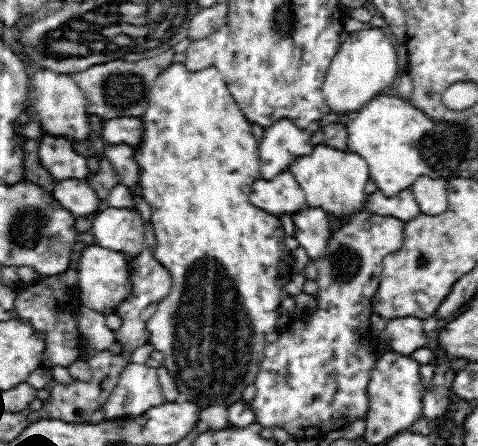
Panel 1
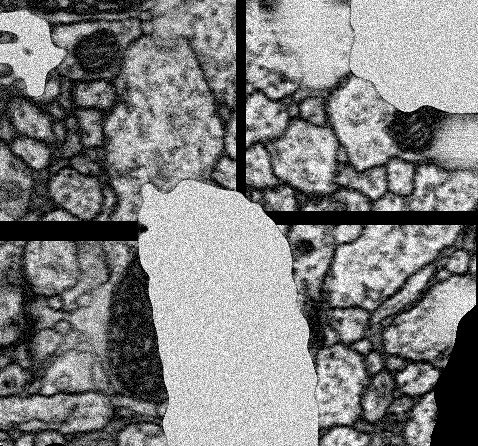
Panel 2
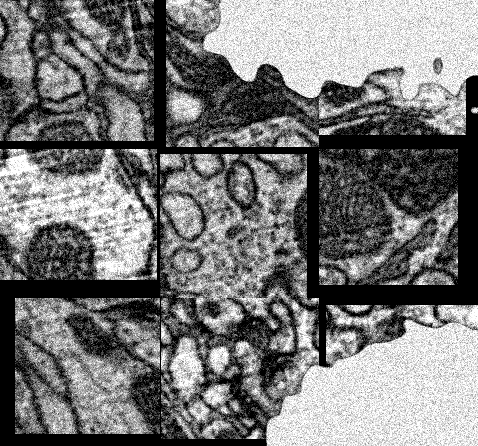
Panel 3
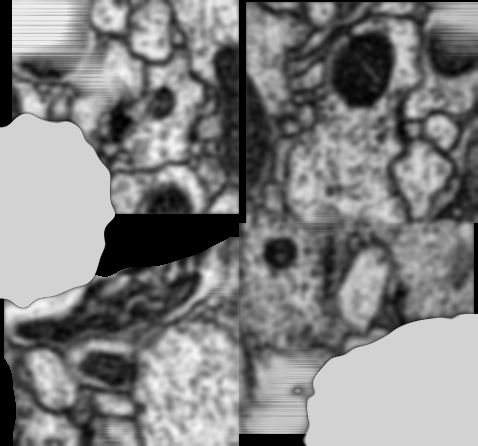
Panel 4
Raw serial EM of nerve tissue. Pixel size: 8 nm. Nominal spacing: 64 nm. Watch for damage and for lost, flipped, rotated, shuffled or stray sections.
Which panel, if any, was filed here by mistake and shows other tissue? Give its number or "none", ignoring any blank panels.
3

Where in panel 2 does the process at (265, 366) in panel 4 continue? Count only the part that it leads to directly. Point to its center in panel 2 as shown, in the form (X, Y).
(258, 119)

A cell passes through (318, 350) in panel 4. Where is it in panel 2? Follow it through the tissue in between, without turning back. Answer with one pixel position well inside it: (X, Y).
(311, 109)

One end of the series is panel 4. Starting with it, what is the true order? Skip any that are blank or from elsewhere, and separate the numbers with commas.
4, 1, 2

